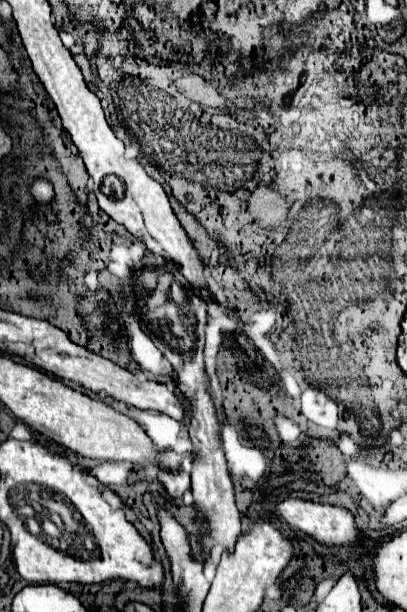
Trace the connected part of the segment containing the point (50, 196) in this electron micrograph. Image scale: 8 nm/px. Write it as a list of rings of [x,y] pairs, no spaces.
[[[34,178],[28,186],[32,198],[40,204],[40,206],[50,206],[50,202],[54,202],[54,186],[50,180],[46,178]]]

